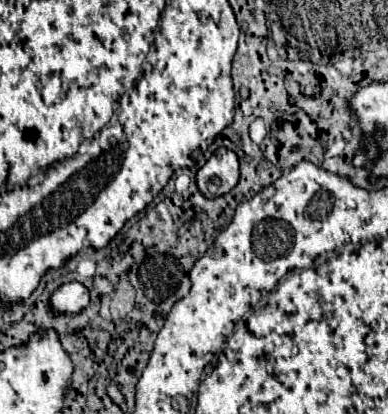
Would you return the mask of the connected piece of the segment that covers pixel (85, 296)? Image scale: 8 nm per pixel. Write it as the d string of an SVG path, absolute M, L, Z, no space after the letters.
M65 283L51 295L51 311L55 315L77 315L89 305L89 291L81 283Z

